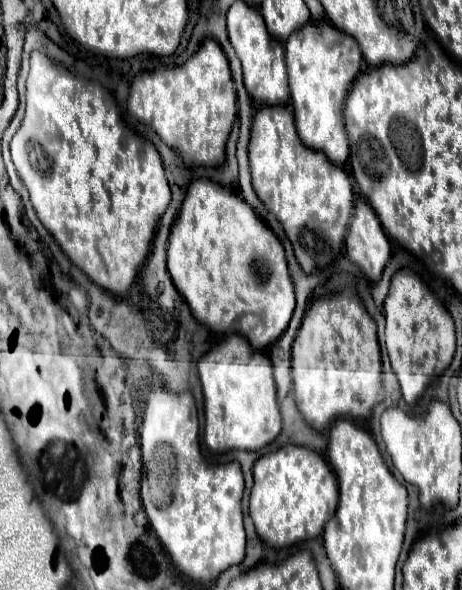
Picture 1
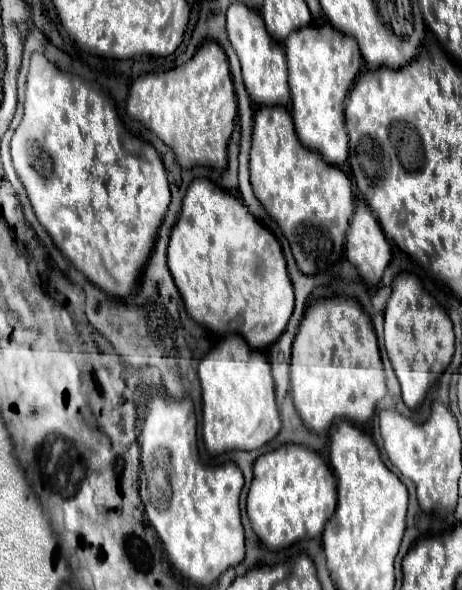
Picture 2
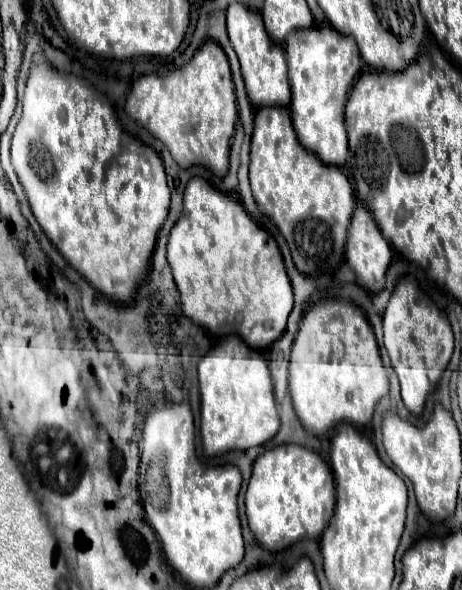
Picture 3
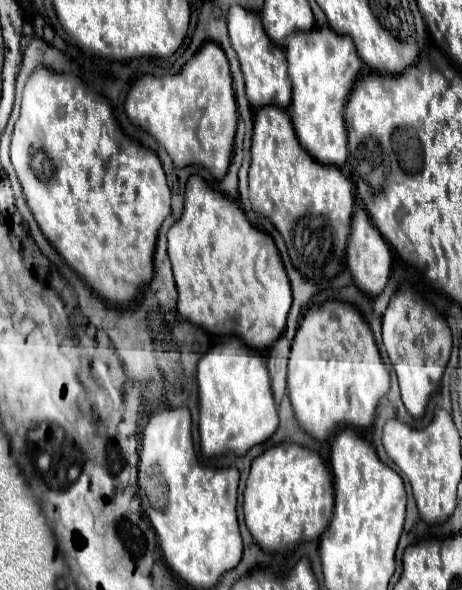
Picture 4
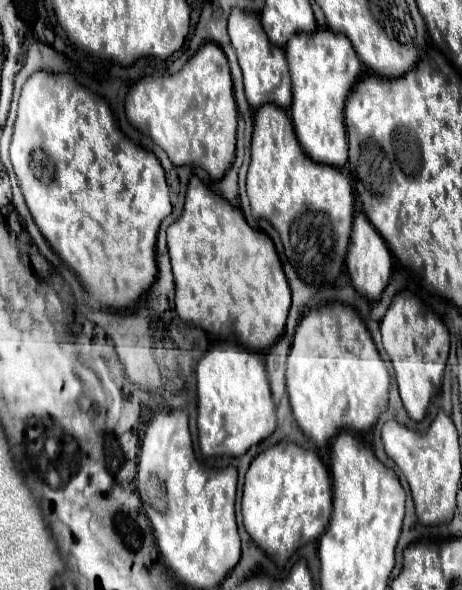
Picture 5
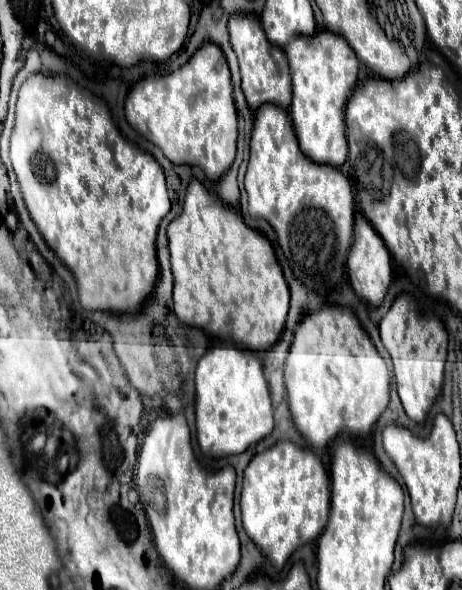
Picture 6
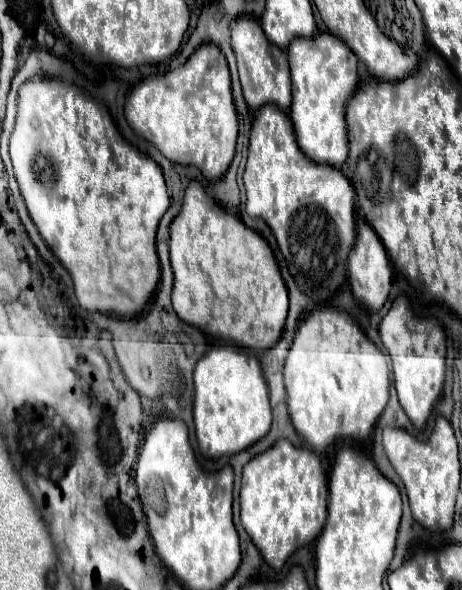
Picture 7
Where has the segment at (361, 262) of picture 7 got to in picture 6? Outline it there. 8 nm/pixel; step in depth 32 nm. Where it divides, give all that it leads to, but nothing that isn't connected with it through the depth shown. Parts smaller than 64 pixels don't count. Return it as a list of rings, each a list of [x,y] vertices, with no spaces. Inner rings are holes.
[[[356,216],[354,244],[348,254],[348,276],[350,276],[352,290],[360,300],[368,302],[370,306],[382,304],[382,300],[388,292],[390,280],[392,280],[392,258],[390,258],[384,242],[376,234],[376,230],[368,224],[368,220],[364,220],[364,216]]]

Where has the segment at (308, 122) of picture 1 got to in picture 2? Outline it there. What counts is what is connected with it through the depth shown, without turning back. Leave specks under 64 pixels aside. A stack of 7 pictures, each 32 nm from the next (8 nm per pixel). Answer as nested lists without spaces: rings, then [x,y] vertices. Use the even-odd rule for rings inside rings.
[[[312,24],[288,36],[286,62],[292,92],[292,118],[300,142],[304,144],[304,148],[324,156],[328,164],[342,166],[348,158],[344,102],[362,64],[356,40],[352,40],[352,36],[336,32],[336,28],[332,28],[330,24]]]

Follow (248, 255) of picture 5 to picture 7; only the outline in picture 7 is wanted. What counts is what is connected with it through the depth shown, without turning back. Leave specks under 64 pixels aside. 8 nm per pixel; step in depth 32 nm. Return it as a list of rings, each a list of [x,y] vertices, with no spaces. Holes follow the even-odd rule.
[[[196,180],[186,188],[182,210],[170,224],[170,262],[174,270],[172,304],[180,320],[244,348],[272,348],[280,340],[288,314],[288,292],[268,242],[244,226],[236,214],[220,208]]]

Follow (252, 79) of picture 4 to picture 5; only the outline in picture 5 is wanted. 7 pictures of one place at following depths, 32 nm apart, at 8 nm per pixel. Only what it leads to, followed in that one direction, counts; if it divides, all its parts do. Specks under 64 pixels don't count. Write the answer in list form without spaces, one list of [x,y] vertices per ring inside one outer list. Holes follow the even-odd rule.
[[[234,8],[228,20],[228,32],[232,46],[238,54],[238,62],[244,76],[244,92],[248,96],[248,104],[256,110],[262,104],[276,104],[280,108],[288,108],[292,102],[292,90],[288,80],[288,62],[284,60],[284,50],[280,46],[270,44],[268,36],[264,36],[264,30],[260,28],[260,18],[256,14],[244,12],[240,8]]]

